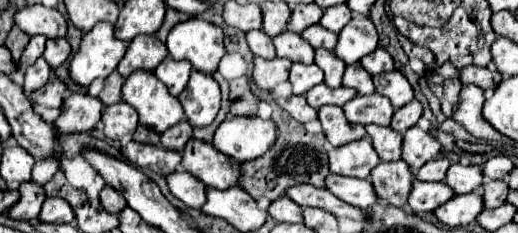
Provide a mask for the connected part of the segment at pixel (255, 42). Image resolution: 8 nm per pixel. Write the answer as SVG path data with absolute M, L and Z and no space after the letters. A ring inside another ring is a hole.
M263 30L247 32L247 42L249 42L249 48L255 56L263 56L263 58L269 58L269 60L277 56L273 40Z

